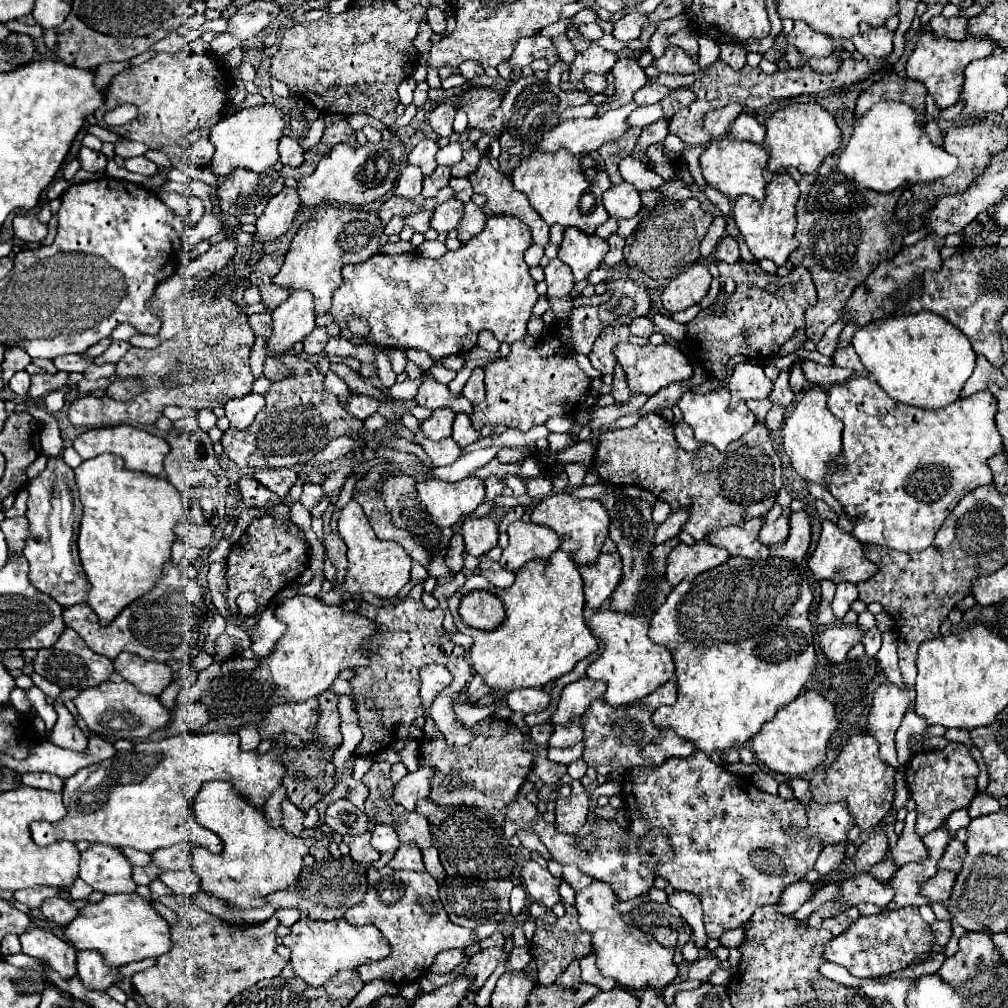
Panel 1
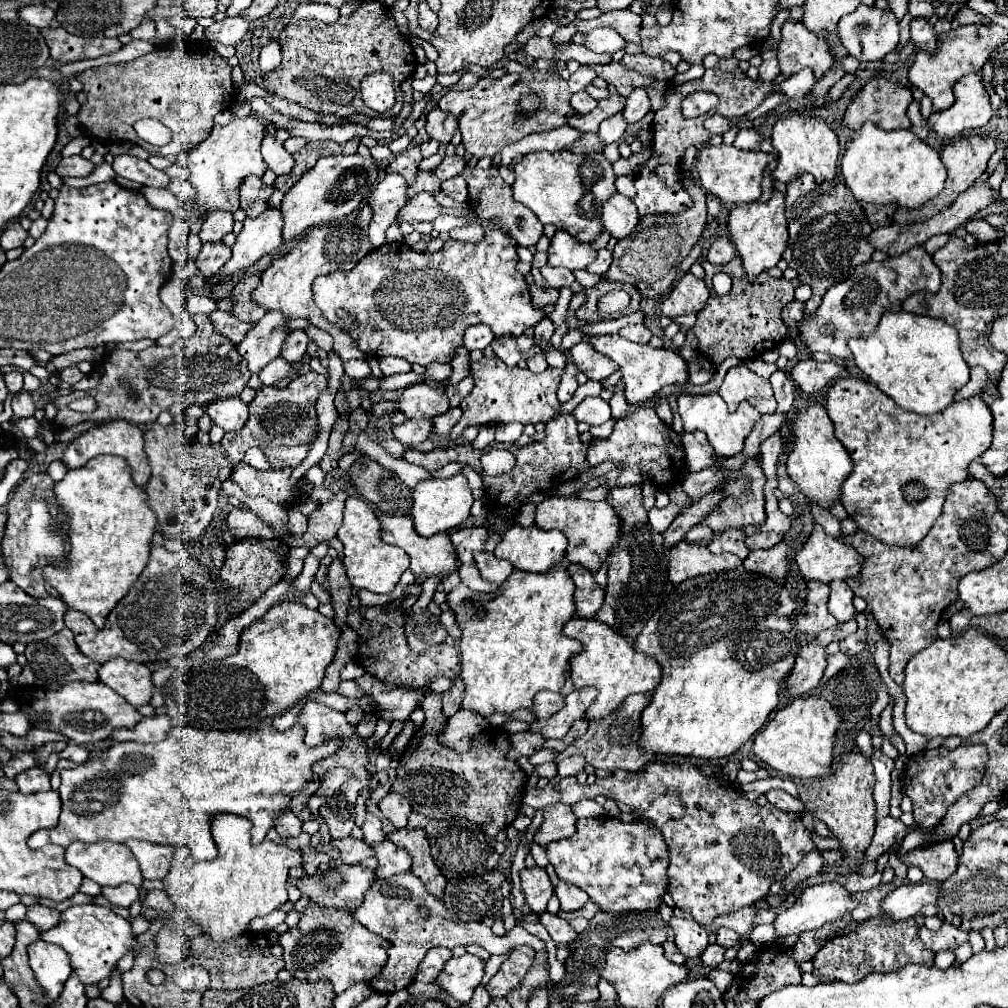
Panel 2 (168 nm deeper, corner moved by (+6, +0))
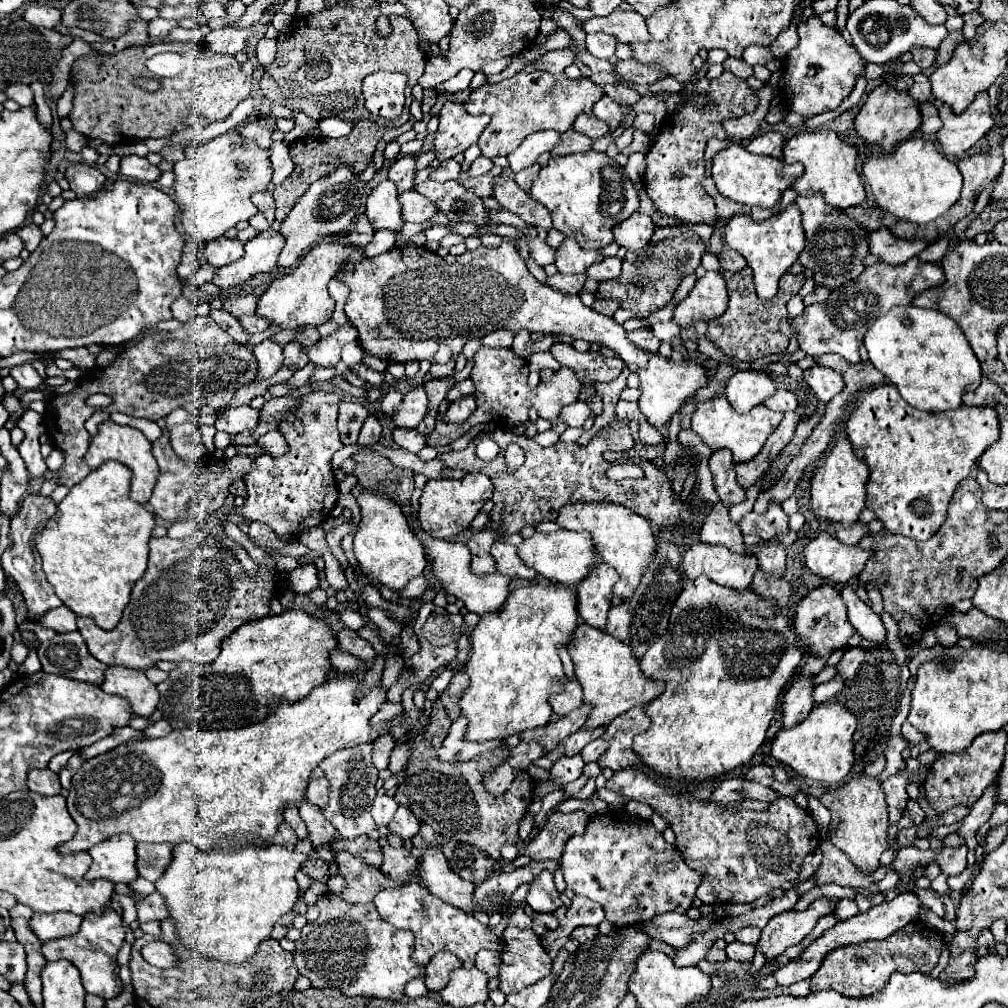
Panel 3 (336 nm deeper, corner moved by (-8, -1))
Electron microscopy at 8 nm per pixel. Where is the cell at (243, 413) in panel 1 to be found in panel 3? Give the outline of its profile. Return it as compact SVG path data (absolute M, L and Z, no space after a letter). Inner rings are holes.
M238 406L238 408L228 408L220 420L216 422L216 430L228 432L228 434L240 434L244 430L254 430L260 418L260 410L252 406Z

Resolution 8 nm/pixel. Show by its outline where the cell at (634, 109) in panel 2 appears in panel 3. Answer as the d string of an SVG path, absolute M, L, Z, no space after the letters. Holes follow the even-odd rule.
M640 112L640 114L636 116L636 120L634 120L634 130L640 130L640 132L644 132L644 134L652 134L654 128L656 128L656 124L654 124L654 116L652 116L652 114Z

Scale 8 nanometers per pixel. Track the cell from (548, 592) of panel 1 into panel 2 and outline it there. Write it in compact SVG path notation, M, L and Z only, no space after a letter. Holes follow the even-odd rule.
M554 565L546 573L528 573L516 569L500 589L492 593L478 593L460 583L456 589L448 593L448 605L460 605L464 601L472 601L482 607L482 615L476 619L462 621L462 639L460 639L460 677L466 683L464 691L464 709L478 711L480 715L490 713L512 713L516 709L528 709L532 705L532 697L542 691L560 691L566 677L564 673L570 667L570 659L582 653L584 645L572 637L566 637L562 627L574 615L574 583L562 565Z

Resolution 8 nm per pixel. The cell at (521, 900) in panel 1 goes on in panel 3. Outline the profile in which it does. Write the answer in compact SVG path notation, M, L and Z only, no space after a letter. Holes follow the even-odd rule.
M518 906L510 916L508 924L502 934L504 940L504 952L500 954L502 966L500 966L500 990L504 994L520 992L526 986L536 984L536 980L542 980L544 976L550 976L552 972L552 958L548 956L546 948L540 944L538 934L532 930L532 918L524 912L522 906Z

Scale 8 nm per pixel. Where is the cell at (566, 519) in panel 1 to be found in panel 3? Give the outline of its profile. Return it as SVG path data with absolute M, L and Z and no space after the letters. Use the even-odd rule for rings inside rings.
M576 502L560 508L556 522L560 524L560 528L576 532L586 530L592 534L596 550L602 556L602 560L620 574L620 588L614 588L614 594L622 600L630 600L632 592L640 584L644 568L648 568L656 552L656 540L648 520L634 514L630 508L614 502Z

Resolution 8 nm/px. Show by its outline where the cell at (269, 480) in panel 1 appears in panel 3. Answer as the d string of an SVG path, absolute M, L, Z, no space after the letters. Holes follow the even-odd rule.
M316 390L316 392L304 394L300 398L300 404L296 404L296 408L288 412L288 416L284 416L284 424L280 424L278 428L288 442L288 452L280 458L272 458L270 454L260 454L254 462L254 468L244 476L248 494L243 506L235 506L237 513L248 520L268 524L276 532L280 542L296 542L304 530L320 526L330 516L332 508L338 502L338 488L336 488L336 480L330 464L334 452L342 448L342 442L336 430L338 404L340 404L340 396L334 392Z

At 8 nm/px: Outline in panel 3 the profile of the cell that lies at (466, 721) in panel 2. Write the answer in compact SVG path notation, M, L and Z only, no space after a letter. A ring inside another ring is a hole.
M460 716L458 720L452 722L450 732L444 740L444 744L440 746L438 752L438 760L446 760L446 762L466 762L482 752L494 750L500 746L500 740L488 740L488 742L466 742L464 740L464 732L466 732L466 724L468 720L464 716Z

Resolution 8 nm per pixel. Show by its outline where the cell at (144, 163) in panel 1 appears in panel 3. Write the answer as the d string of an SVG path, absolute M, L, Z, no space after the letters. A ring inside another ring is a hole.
M124 156L120 162L118 174L126 176L130 180L138 180L138 182L156 182L162 172L158 166L152 166L142 156Z

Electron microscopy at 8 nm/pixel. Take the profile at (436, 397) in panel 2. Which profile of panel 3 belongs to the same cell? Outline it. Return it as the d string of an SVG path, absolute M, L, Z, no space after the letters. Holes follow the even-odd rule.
M422 388L410 390L404 394L398 410L392 414L392 420L400 428L416 428L428 412L428 398Z

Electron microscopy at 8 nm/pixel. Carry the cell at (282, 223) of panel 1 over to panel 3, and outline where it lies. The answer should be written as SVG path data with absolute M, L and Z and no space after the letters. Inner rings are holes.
M268 228L260 232L254 240L246 242L246 252L240 260L232 262L228 268L218 268L212 284L216 284L220 290L238 286L246 280L250 280L256 274L272 272L276 268L278 254L284 246L284 238L280 232Z

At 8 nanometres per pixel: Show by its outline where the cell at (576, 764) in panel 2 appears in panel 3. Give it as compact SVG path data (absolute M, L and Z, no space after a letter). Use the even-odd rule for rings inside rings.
M596 738L596 740L592 740L590 744L584 746L584 750L580 752L580 756L584 758L584 762L596 762L606 748L608 748L608 742L602 740L602 738Z

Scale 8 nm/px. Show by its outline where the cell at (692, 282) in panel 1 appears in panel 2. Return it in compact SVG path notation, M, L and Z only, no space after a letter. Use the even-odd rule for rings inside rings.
M686 273L678 281L678 285L672 289L672 293L662 301L662 305L660 305L662 315L676 319L686 313L696 313L706 305L708 295L710 295L710 291L708 291L706 283L698 277L694 277L692 273Z

